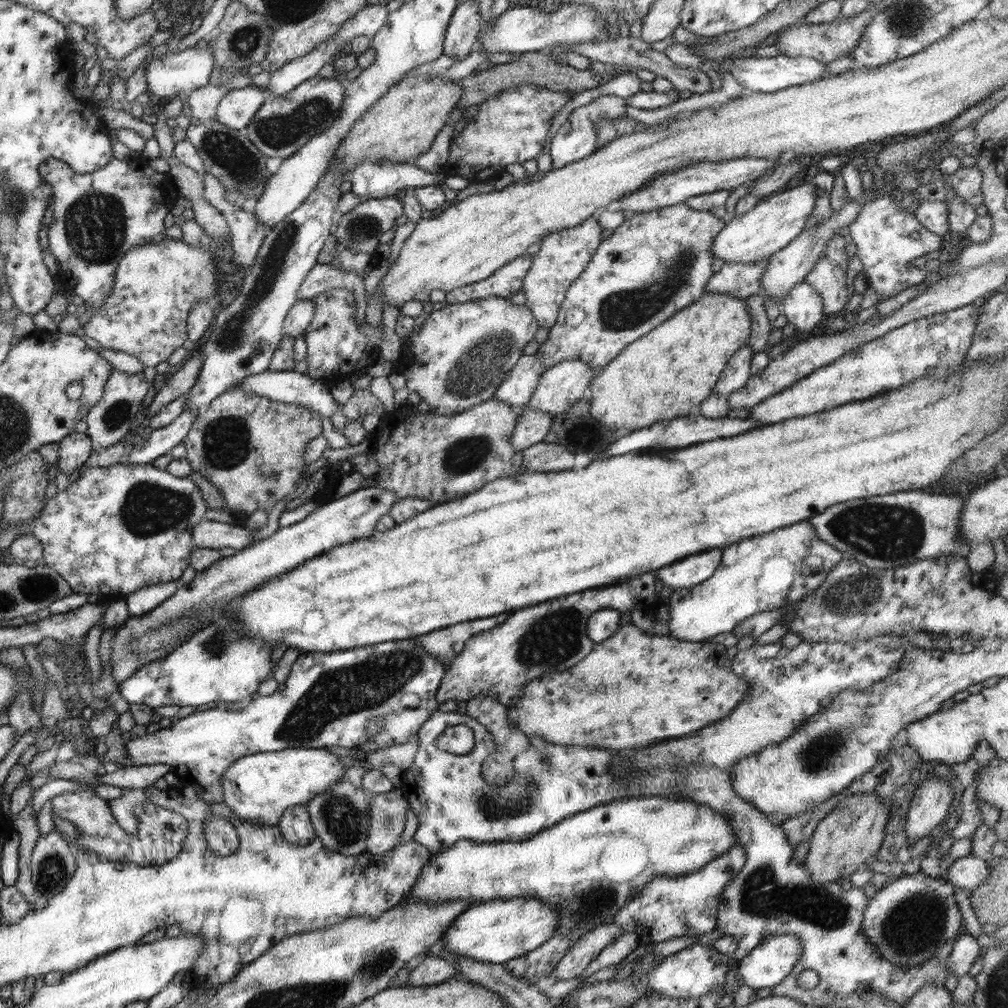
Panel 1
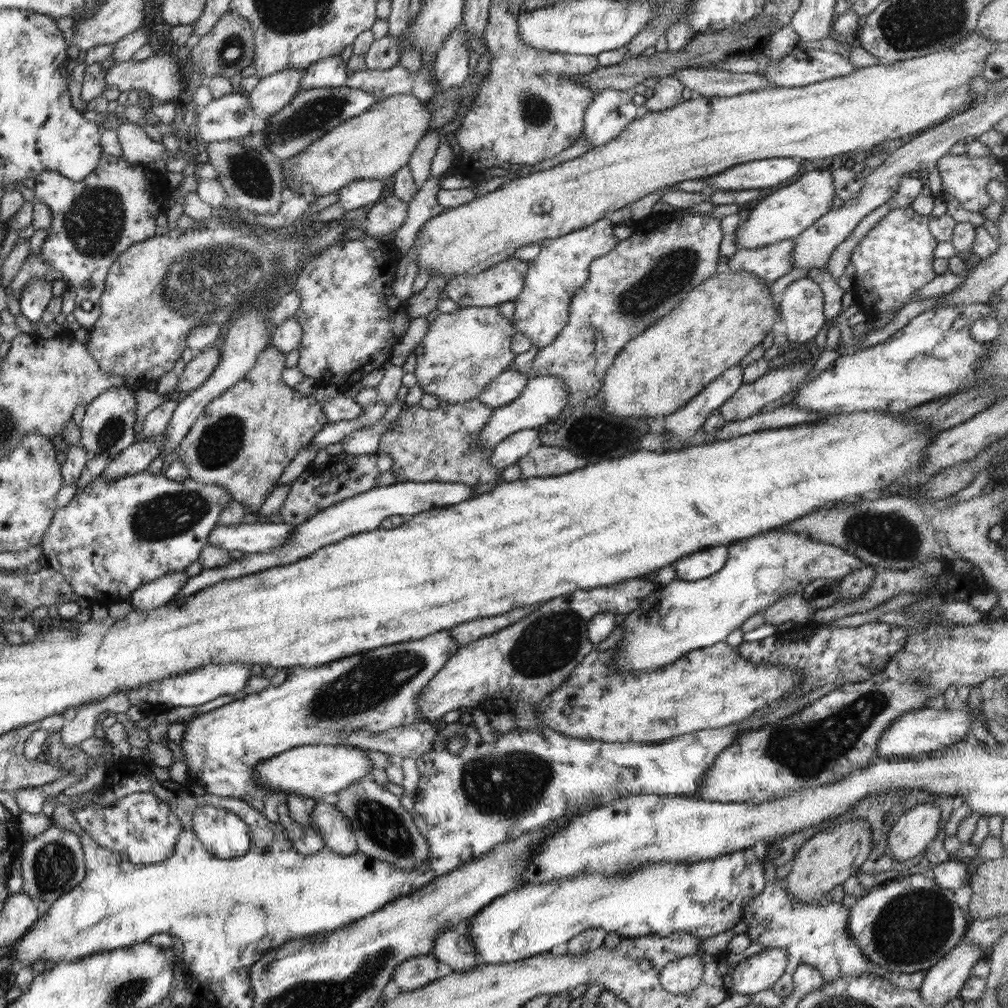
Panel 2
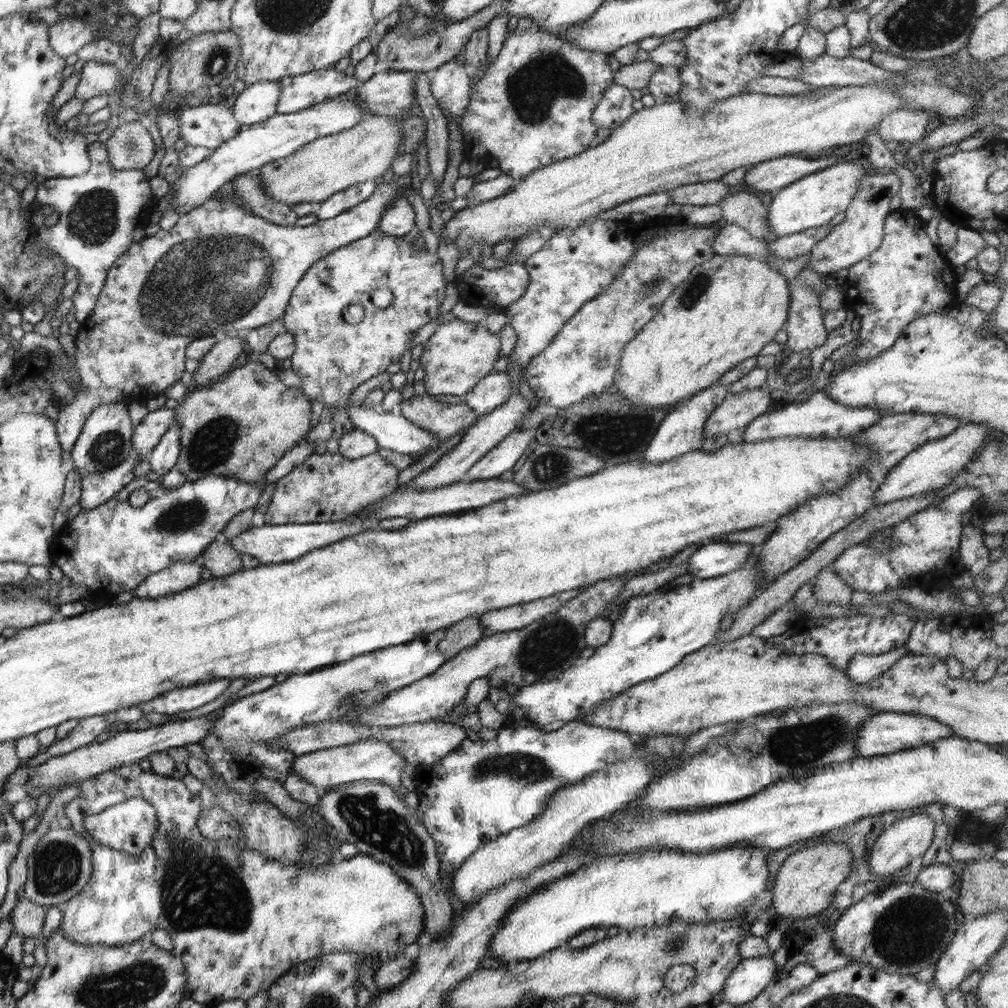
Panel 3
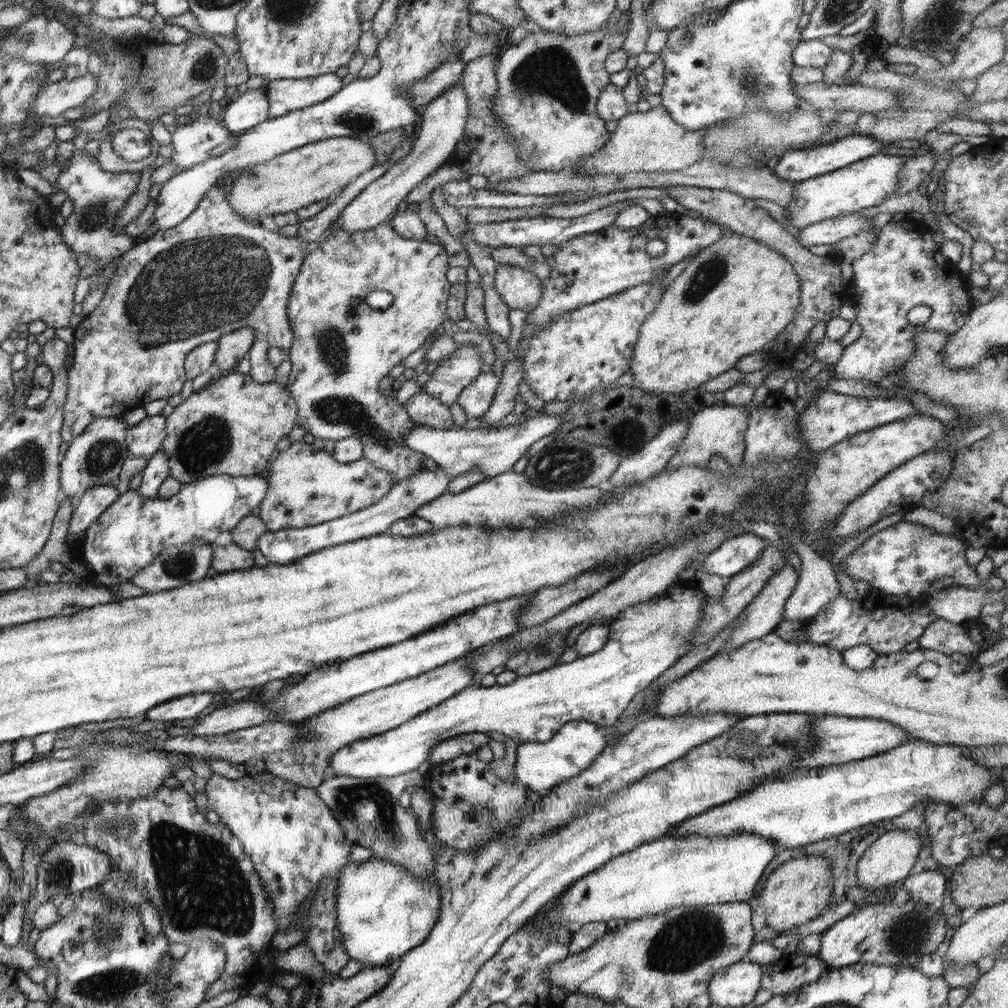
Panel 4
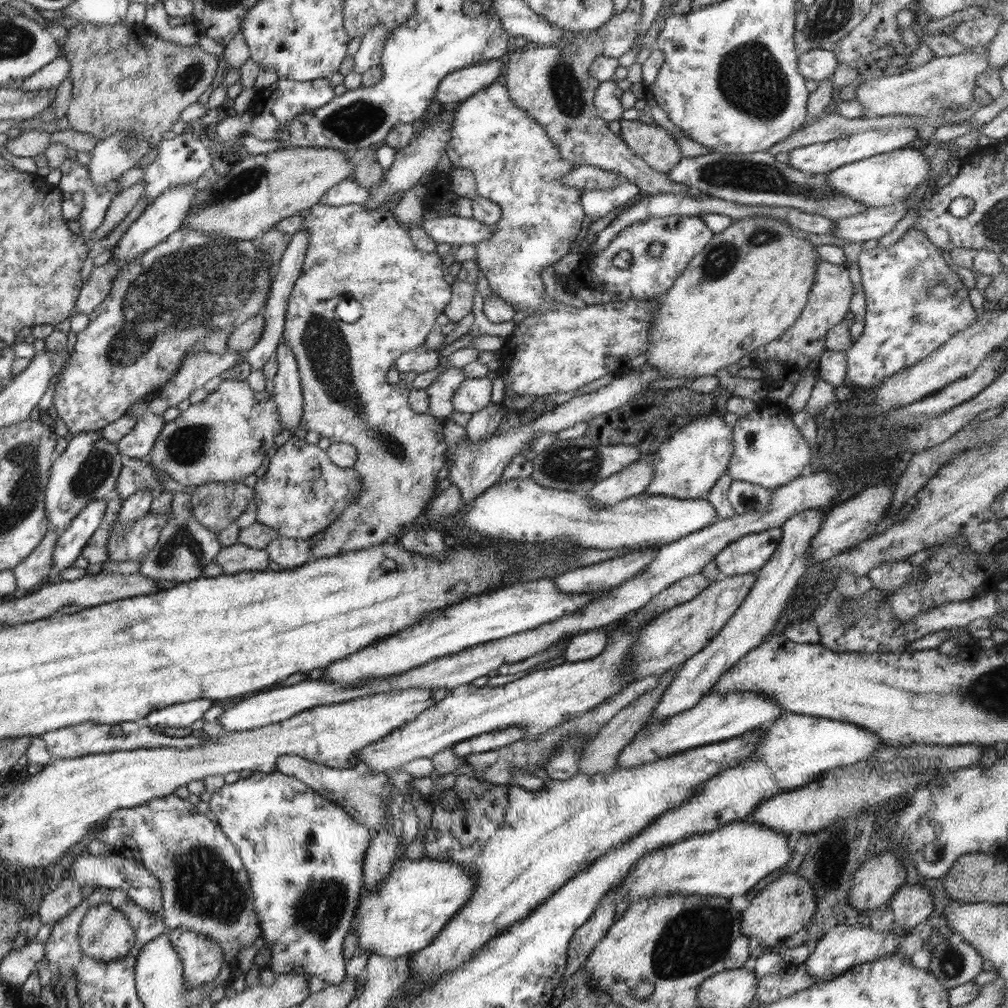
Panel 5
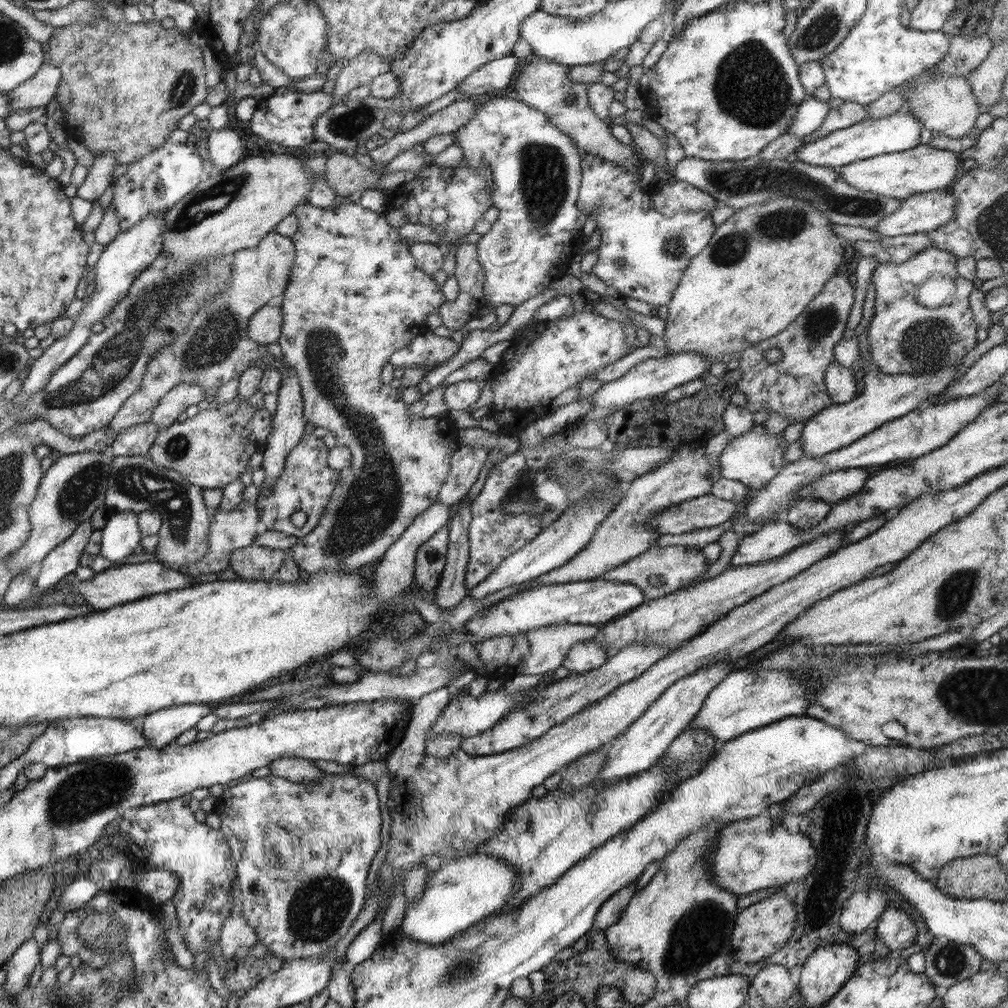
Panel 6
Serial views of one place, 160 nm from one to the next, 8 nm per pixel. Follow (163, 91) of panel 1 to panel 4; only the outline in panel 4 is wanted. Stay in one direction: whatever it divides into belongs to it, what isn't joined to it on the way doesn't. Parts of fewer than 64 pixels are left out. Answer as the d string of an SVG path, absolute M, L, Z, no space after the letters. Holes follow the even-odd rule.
M84 69L84 72L74 80L66 80L63 78L56 83L51 83L50 85L46 85L45 88L42 88L38 98L34 101L32 114L38 119L42 116L48 116L50 118L61 116L69 108L82 107L82 104L86 103L92 97L96 89L97 78L95 74Z

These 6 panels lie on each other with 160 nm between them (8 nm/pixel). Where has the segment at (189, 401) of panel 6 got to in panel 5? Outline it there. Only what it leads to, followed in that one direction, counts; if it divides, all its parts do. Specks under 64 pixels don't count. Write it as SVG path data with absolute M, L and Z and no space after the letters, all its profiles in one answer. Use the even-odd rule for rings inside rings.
M208 351L192 353L181 364L174 379L158 391L149 402L148 412L163 415L168 408L177 407L193 391L202 389L214 376L224 375L235 364L244 360L240 352L214 354Z

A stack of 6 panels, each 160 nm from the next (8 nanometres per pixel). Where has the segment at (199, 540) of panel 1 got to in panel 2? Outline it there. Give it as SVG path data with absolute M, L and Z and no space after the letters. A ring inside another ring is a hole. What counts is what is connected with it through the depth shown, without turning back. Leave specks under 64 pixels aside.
M238 523L233 525L220 525L209 534L209 544L222 550L240 550L248 554L270 553L279 549L289 541L293 528L288 523Z

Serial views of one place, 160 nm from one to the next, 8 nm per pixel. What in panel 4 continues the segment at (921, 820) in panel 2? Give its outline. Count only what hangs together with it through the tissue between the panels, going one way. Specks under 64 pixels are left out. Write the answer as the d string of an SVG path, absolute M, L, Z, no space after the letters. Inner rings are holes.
M892 830L882 834L874 846L870 846L864 856L858 862L858 880L864 888L872 889L879 886L888 886L898 880L904 880L910 876L912 868L916 865L916 861L924 842L921 836L914 831L909 830Z

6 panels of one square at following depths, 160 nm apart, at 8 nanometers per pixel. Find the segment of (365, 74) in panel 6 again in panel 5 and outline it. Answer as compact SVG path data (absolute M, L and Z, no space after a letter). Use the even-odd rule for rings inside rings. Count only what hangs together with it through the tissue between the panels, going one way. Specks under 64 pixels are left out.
M379 24L367 30L362 36L360 48L354 55L354 71L360 74L381 64L381 56L385 49L388 29Z

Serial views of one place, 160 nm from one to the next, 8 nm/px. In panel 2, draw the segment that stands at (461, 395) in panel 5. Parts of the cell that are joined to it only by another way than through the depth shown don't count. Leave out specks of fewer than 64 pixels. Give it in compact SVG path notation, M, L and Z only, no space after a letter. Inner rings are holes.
M509 367L490 382L490 385L486 385L486 389L476 399L493 409L506 406L522 394L528 380L524 373Z

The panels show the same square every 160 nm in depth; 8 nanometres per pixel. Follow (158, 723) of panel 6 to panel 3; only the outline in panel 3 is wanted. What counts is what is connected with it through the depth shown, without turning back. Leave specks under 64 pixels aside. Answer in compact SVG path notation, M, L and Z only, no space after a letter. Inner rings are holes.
M230 679L212 680L212 682L204 682L204 684L178 688L178 690L166 692L166 694L148 702L141 702L137 707L144 713L176 715L180 712L186 712L186 710L200 708L218 696L222 696L222 693L226 692L226 688L230 686L230 682Z

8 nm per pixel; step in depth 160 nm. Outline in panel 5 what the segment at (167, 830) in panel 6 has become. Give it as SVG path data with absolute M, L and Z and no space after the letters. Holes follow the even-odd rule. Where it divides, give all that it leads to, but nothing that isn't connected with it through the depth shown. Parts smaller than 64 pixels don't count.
M175 793L164 798L155 798L145 805L117 810L101 823L96 838L108 846L109 852L120 855L124 848L124 856L135 859L160 882L163 902L160 914L169 931L174 928L194 931L214 939L222 946L226 959L219 976L201 986L220 986L232 980L229 977L229 965L237 962L238 952L244 946L257 945L261 941L262 930L244 860L221 826L202 816L202 813L196 814L196 808Z

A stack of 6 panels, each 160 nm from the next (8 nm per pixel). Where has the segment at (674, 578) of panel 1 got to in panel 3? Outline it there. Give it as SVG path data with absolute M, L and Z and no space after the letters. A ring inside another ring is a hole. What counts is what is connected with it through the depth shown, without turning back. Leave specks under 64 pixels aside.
M721 541L705 542L688 558L691 577L700 579L719 578L736 570L747 561L748 555L756 549L752 544Z

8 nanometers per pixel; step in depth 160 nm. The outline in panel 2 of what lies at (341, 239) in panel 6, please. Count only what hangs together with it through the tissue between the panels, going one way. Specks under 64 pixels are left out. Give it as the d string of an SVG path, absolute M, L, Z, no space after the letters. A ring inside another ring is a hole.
M368 237L332 244L300 268L289 288L301 296L301 307L293 316L303 330L297 347L300 352L297 367L305 378L314 379L316 387L335 385L342 390L347 389L372 370L382 370L391 360L393 346L400 342L412 320L407 311L407 301L400 301L392 289L392 283L402 273L402 266L403 255L392 243L380 243Z

